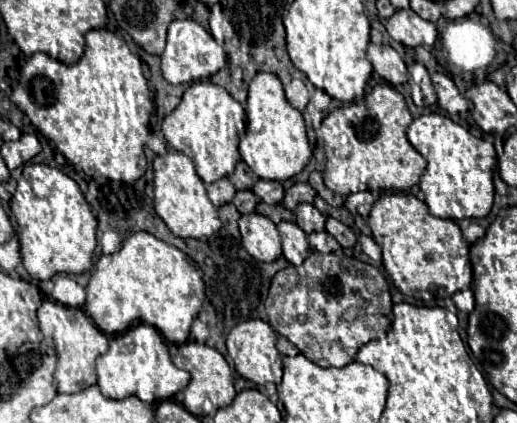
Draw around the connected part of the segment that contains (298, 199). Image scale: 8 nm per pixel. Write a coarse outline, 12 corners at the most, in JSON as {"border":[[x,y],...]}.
{"border":[[293,184],[283,206],[295,210],[301,202],[313,204],[315,190],[309,184]]}

